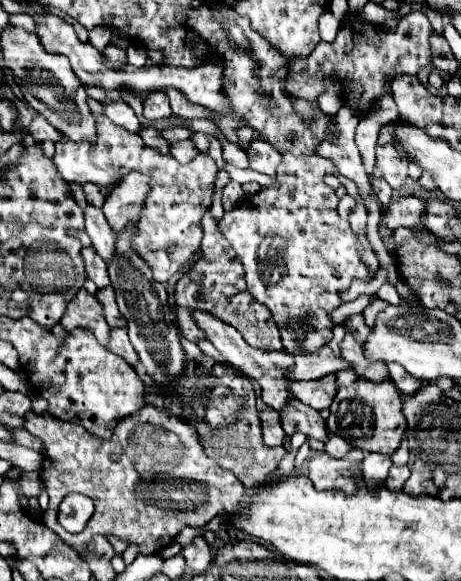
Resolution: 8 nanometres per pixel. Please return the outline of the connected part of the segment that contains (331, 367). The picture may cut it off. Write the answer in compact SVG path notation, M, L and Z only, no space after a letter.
M324 345L316 353L308 355L294 355L294 369L288 375L290 379L294 377L296 381L300 379L318 379L328 373L338 373L344 369L350 369L352 365L344 357L336 357L328 345Z

